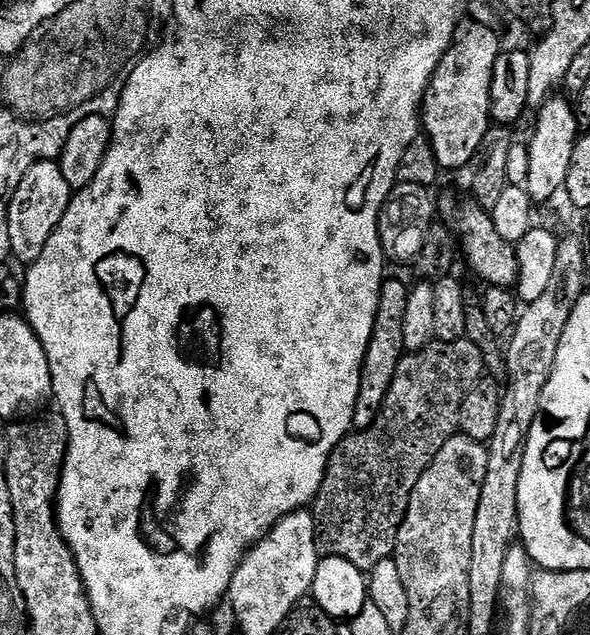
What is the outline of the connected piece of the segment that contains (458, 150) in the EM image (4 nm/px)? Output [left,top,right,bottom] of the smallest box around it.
[419,21,503,171]

